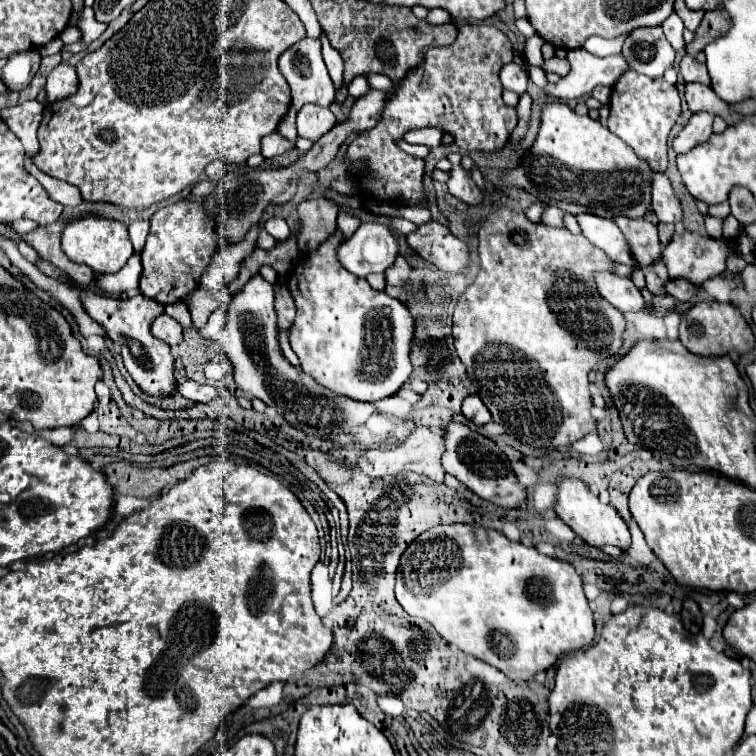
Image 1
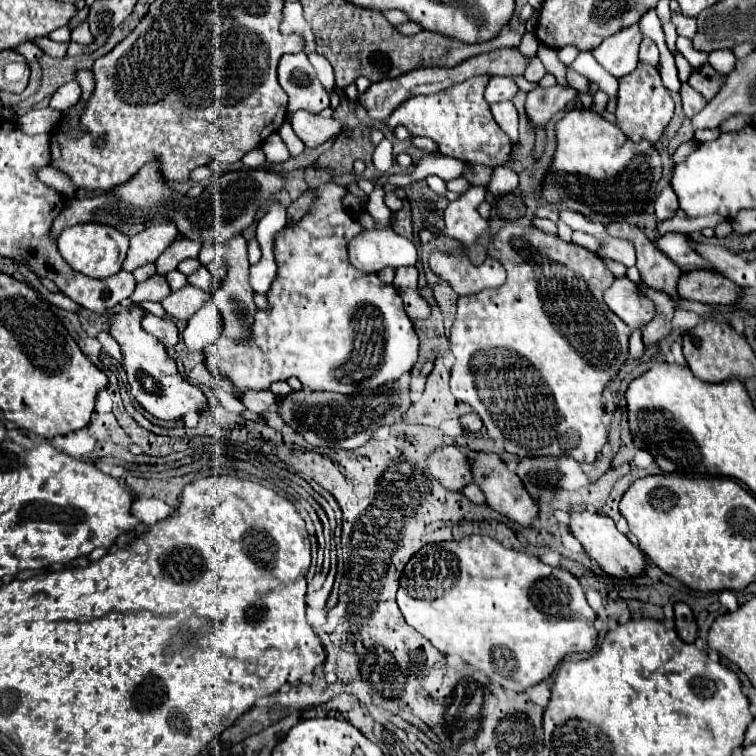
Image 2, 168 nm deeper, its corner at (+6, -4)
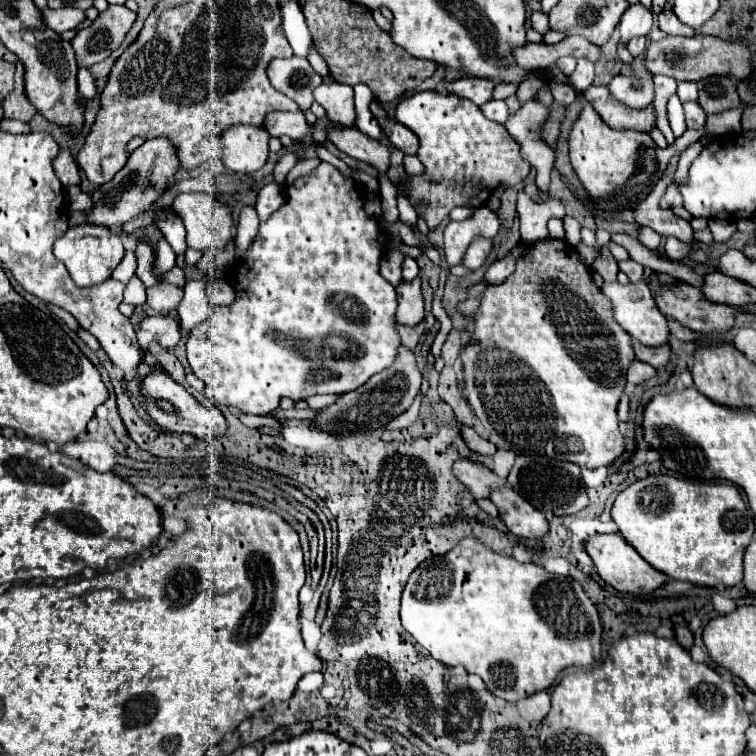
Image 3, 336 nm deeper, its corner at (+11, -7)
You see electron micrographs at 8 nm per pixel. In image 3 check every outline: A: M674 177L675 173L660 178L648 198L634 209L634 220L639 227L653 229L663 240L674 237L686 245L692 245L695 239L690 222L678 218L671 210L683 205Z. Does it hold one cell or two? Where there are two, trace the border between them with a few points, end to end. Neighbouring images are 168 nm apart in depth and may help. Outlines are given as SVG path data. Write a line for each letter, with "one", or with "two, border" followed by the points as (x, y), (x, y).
A: two, border (673, 183), (664, 190), (658, 201), (662, 208), (670, 209)

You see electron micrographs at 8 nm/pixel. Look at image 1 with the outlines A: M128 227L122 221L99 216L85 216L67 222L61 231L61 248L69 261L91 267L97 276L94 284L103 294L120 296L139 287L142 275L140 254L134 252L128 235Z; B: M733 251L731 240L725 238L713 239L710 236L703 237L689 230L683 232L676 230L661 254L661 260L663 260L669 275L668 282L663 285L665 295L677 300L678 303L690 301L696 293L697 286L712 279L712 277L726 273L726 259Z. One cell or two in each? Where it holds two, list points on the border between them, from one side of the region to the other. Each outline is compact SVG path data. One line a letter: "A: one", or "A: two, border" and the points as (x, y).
A: two, border (135, 252), (120, 270), (97, 275)
B: two, border (669, 280), (684, 278), (697, 285)

